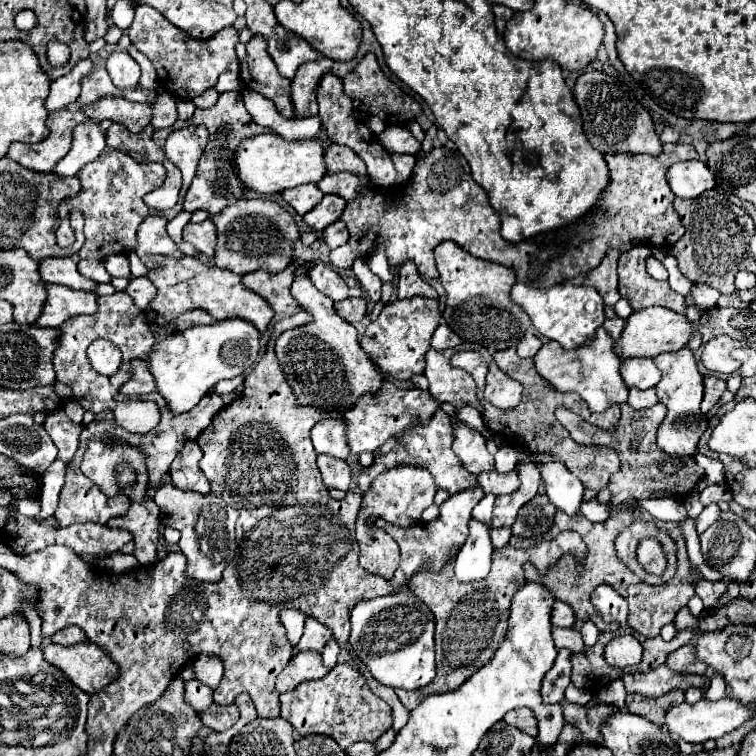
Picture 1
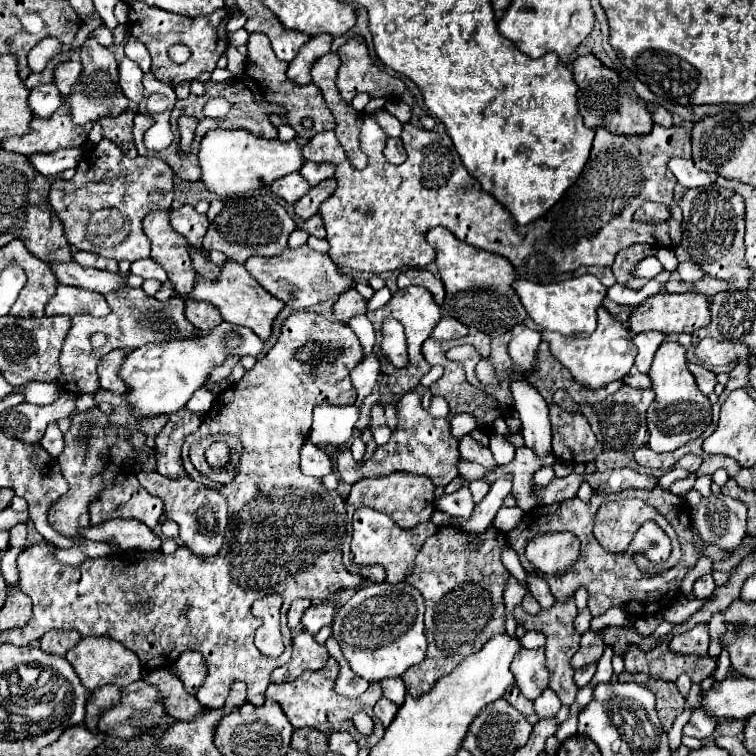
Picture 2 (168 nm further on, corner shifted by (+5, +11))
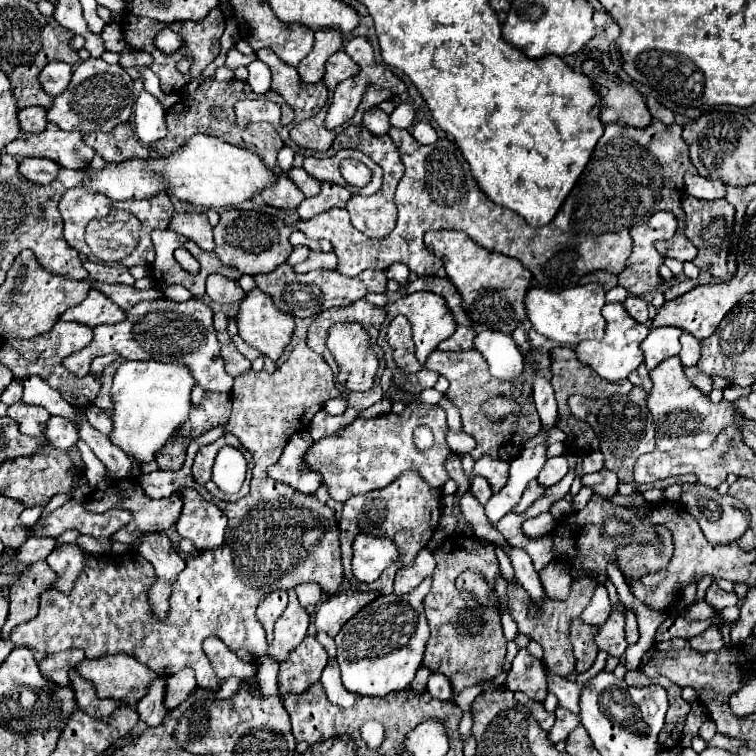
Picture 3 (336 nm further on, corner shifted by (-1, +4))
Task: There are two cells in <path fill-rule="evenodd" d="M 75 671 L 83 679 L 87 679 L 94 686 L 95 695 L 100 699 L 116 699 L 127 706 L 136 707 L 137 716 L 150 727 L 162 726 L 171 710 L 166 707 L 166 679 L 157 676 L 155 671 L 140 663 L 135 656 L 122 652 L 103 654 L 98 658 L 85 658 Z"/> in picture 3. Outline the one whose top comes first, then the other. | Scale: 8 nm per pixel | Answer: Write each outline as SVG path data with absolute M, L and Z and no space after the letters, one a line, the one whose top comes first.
M122 652L116 654L103 654L98 658L85 658L79 665L75 666L75 671L83 679L87 679L94 686L95 695L100 699L116 699L127 706L136 707L138 700L142 699L157 674L143 663L140 663L135 656L130 656Z
M155 676L147 687L142 699L136 705L137 716L141 721L145 721L150 727L162 726L165 718L169 716L171 710L166 707L166 679L165 677Z

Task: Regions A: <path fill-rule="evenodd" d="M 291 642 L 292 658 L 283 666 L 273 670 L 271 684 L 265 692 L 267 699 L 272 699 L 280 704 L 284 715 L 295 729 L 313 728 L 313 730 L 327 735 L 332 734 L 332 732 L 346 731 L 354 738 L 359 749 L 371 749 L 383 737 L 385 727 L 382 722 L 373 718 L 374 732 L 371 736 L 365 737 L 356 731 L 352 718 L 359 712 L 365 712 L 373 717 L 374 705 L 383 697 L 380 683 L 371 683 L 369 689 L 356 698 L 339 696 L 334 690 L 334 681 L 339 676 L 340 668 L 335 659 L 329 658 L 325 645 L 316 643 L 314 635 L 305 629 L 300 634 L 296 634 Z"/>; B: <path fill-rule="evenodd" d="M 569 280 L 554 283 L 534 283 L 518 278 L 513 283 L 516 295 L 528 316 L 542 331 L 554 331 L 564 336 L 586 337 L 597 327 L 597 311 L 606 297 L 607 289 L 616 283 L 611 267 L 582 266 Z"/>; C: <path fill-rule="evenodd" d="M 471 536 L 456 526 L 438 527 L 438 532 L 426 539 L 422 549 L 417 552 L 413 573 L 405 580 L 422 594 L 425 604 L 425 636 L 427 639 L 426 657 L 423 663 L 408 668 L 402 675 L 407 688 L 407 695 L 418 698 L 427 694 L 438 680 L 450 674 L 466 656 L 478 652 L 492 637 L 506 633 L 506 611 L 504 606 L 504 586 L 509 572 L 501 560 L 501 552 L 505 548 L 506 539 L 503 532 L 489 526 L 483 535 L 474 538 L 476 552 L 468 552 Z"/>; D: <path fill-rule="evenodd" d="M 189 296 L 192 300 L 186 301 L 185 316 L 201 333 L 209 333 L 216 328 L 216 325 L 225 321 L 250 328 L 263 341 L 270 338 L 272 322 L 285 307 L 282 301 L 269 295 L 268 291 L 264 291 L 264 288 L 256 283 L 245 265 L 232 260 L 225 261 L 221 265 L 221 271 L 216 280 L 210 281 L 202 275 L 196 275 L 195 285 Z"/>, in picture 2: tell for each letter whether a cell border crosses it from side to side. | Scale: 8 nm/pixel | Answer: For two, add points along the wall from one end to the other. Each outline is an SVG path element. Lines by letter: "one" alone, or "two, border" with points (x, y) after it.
A: two, border (329, 659), (322, 667), (314, 670), (306, 669), (290, 682), (271, 683)
B: two, border (574, 277), (583, 273), (591, 273), (606, 289)
C: one
D: two, border (192, 299), (202, 299), (211, 302), (223, 320)

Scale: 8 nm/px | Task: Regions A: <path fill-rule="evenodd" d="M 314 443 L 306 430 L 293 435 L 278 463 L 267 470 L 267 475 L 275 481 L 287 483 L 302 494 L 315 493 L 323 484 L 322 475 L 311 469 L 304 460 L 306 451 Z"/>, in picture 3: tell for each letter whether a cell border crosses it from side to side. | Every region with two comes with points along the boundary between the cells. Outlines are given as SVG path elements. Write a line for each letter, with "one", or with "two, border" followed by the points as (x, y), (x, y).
A: one

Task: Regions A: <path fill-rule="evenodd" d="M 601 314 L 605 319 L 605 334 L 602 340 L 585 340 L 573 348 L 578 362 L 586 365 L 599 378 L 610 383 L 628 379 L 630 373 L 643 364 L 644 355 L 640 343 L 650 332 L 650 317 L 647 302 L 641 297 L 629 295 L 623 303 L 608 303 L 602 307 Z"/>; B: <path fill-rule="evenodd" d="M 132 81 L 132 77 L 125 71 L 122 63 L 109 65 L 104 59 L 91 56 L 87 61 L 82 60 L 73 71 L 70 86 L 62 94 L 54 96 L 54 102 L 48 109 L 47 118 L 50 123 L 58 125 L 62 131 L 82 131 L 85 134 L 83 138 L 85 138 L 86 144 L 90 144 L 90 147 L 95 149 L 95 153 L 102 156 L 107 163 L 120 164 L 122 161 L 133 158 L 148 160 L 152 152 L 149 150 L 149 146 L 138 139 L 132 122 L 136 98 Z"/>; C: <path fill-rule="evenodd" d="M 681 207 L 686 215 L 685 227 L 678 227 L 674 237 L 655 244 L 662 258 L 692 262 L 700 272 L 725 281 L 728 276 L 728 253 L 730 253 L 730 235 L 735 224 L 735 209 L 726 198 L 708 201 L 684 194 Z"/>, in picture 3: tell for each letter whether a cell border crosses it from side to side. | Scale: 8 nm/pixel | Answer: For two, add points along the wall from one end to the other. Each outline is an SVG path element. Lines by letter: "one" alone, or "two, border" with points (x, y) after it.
A: two, border (623, 303), (623, 308), (632, 318), (649, 326)
B: two, border (131, 120), (118, 122), (105, 131), (95, 130), (85, 134)
C: two, border (685, 226), (685, 235), (696, 248), (695, 257), (690, 261)

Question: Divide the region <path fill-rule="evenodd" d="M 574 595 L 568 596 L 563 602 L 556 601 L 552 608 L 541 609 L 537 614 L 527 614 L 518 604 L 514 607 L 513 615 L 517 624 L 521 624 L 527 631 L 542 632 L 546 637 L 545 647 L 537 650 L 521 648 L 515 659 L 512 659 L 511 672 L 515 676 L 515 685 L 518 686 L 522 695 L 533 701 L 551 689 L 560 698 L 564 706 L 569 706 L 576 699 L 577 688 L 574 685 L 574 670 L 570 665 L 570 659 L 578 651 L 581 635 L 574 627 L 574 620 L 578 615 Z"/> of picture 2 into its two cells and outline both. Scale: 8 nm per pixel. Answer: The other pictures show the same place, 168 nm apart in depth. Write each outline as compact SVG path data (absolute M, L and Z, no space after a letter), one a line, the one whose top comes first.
M574 595L568 596L567 600L563 602L556 601L552 608L543 610L541 609L537 614L527 614L522 609L523 607L518 604L514 607L513 615L517 624L521 624L527 631L542 632L546 637L545 642L545 657L546 669L549 673L549 689L560 698L564 706L569 706L574 703L576 699L577 688L574 685L574 670L570 665L570 659L574 653L578 651L581 642L581 635L574 627L574 620L578 615L576 604L574 603Z
M522 647L515 659L512 659L511 672L522 695L530 701L536 700L549 689L545 647L537 650Z

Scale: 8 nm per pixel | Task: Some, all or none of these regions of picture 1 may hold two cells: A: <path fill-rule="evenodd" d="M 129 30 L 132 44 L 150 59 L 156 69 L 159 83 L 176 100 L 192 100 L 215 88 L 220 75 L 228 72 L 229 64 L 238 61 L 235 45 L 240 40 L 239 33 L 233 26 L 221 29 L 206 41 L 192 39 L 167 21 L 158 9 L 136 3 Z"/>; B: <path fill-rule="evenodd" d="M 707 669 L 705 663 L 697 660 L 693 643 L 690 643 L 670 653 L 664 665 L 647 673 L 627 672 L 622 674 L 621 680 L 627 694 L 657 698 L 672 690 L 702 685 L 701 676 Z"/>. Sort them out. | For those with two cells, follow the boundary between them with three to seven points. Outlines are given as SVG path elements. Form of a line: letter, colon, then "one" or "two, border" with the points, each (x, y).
A: one
B: two, border (664, 664), (667, 664), (673, 670), (696, 673), (700, 677)

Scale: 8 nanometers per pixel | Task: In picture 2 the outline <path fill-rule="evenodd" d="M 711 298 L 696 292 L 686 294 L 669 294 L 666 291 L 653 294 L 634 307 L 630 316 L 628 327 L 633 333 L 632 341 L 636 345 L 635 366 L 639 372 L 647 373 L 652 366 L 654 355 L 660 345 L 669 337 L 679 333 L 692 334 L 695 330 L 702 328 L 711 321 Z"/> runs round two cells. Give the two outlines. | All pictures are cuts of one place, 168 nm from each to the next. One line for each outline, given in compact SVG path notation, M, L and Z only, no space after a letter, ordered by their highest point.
M666 291L653 294L634 307L630 316L628 327L633 335L643 332L657 331L667 334L668 337L679 333L692 334L695 330L702 328L711 321L711 298L696 292L686 294L669 294Z
M651 331L633 335L632 341L636 345L635 366L639 372L647 373L652 366L654 355L664 341L669 340L667 334Z

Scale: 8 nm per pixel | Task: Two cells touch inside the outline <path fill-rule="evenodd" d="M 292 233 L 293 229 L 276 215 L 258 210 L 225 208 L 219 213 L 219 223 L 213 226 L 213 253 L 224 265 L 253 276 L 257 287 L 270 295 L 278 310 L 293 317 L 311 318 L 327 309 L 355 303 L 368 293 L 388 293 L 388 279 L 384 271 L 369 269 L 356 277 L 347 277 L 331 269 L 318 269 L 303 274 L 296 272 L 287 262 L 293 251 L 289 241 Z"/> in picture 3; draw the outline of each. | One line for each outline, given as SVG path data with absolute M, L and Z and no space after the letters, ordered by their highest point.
M225 208L219 213L219 223L213 226L213 253L224 265L234 267L242 274L254 276L271 273L291 257L293 245L289 239L292 233L293 229L276 215L258 210Z
M287 262L276 267L271 273L253 277L257 287L274 300L278 310L293 317L311 318L327 309L355 303L358 299L365 298L368 293L388 293L388 279L384 271L374 269L366 270L356 277L347 277L331 269L318 269L300 274Z

